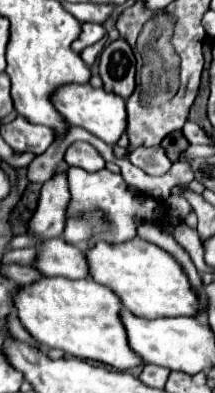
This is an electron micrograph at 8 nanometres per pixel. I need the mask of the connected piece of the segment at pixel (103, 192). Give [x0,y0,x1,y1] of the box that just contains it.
[67,167,167,249]

